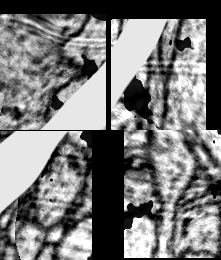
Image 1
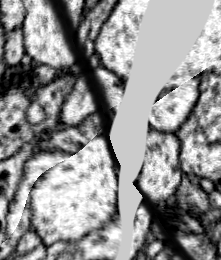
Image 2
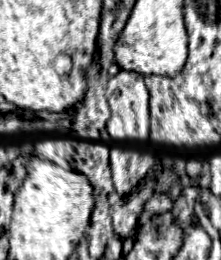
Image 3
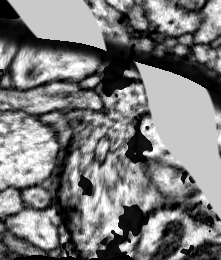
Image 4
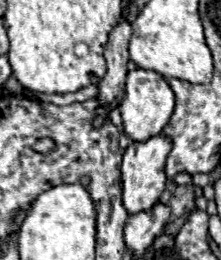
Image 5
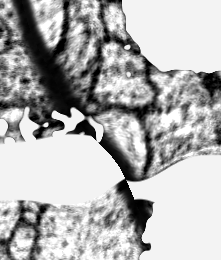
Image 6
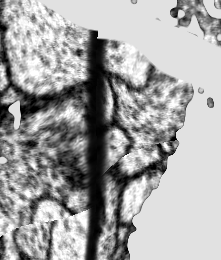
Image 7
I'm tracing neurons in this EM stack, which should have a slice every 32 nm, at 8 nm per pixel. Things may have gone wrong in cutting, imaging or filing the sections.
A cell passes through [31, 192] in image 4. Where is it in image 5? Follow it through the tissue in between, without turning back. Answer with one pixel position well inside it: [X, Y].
[2, 71]

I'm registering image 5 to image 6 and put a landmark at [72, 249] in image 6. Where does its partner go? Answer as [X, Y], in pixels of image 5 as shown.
[39, 25]

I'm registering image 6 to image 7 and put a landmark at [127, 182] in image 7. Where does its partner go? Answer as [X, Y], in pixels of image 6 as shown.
[110, 38]

